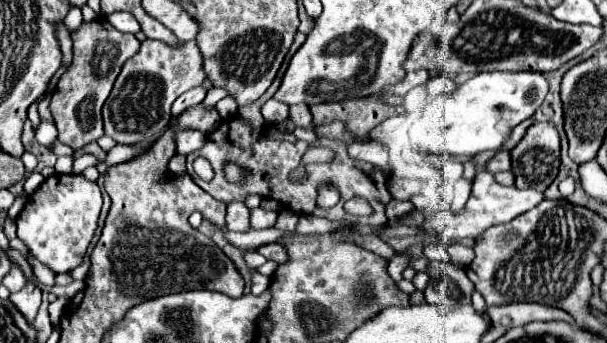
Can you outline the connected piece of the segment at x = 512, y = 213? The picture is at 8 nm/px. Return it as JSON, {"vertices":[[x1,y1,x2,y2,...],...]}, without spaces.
{"vertices":[[479,172,473,180,473,192,469,202,465,204,465,208,459,214,453,214,451,210,437,210,431,218,427,218,427,222,423,224,423,230,429,234,437,234,437,238,447,244,451,240,459,240,459,238,477,238,483,230,487,230,489,226,495,224,505,224,513,218,517,218,519,214,531,210,533,206,537,206,543,200,543,194,537,190,519,190,519,188,507,188,495,182,495,178,489,172]]}

